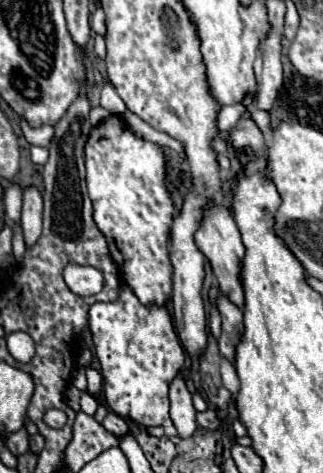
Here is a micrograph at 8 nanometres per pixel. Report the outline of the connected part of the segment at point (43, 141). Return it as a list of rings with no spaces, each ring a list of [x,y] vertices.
[[[21,118],[21,129],[23,129],[23,135],[25,139],[31,143],[31,145],[39,145],[39,147],[49,147],[51,139],[53,139],[53,127],[49,125],[43,125],[39,129],[33,129],[27,125],[27,121]]]

